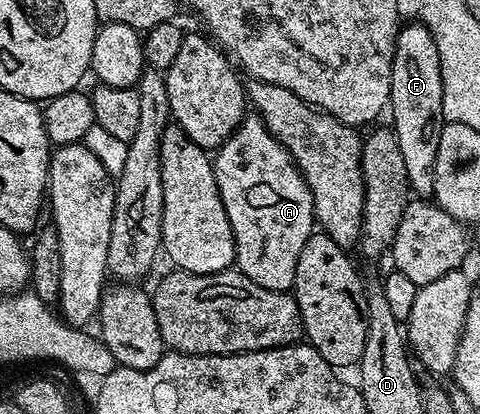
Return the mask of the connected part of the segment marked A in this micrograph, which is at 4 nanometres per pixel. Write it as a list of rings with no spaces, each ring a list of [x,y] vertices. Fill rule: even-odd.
[[[247,114],[237,130],[213,153],[212,163],[216,186],[220,190],[220,198],[234,235],[237,271],[268,290],[290,292],[294,287],[300,250],[304,250],[308,238],[316,231],[312,196],[293,158],[286,147],[266,129],[266,124],[257,114]]]

